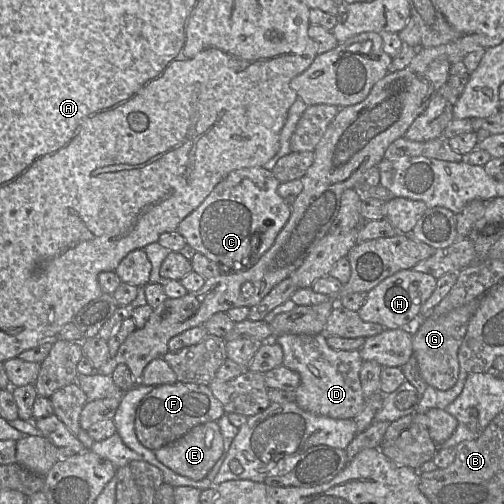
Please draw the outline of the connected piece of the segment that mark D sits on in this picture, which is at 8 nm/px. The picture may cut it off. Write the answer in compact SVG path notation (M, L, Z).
M324 333L317 335L285 334L273 338L283 350L282 365L300 376L295 403L305 411L335 419L354 419L365 407L360 370L363 364L358 350L331 348Z

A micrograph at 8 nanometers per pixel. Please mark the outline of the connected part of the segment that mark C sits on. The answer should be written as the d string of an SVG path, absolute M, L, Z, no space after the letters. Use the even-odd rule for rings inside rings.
M264 167L230 172L178 226L187 244L205 255L224 274L245 271L271 248L289 220L292 206L278 193L280 182Z

